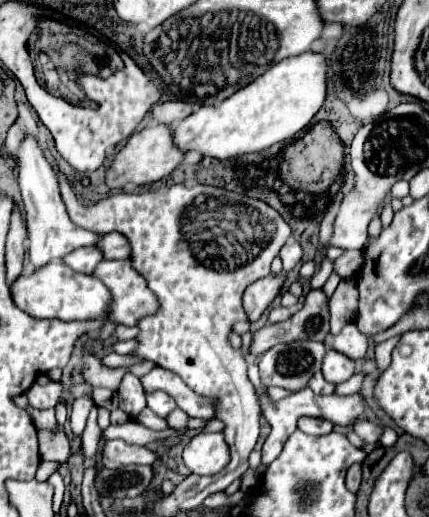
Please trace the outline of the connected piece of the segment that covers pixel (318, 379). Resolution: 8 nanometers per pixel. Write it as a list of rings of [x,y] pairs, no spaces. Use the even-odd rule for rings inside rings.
[[[317,371],[311,381],[309,381],[309,387],[315,391],[315,393],[321,393],[321,395],[331,395],[335,393],[335,385],[331,385],[329,381],[323,381],[323,373]]]

